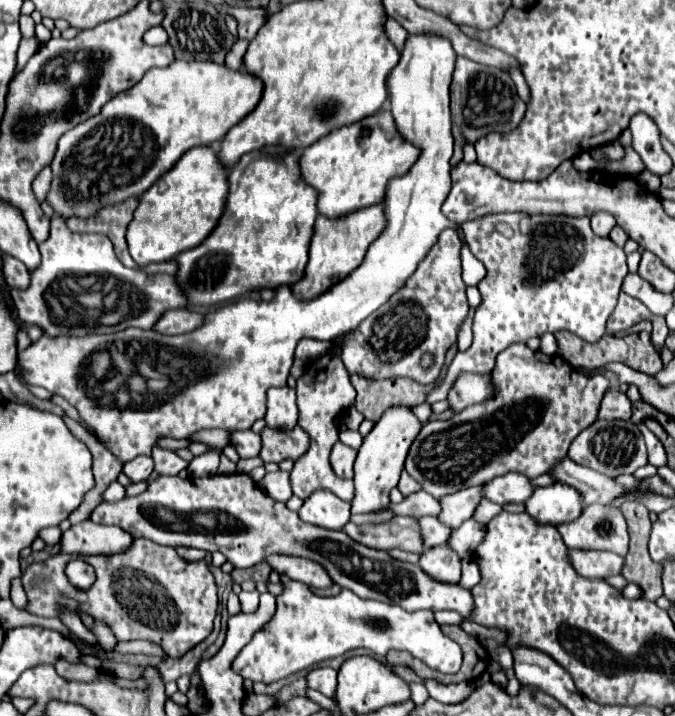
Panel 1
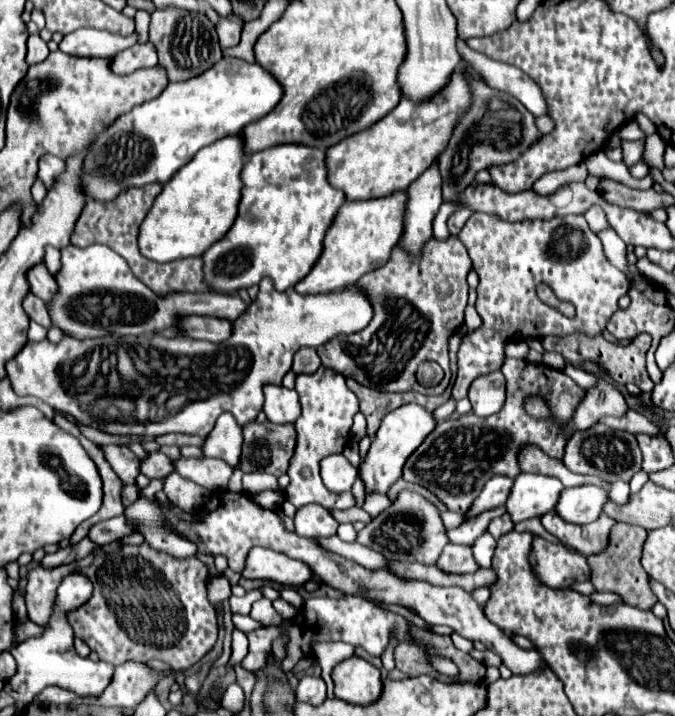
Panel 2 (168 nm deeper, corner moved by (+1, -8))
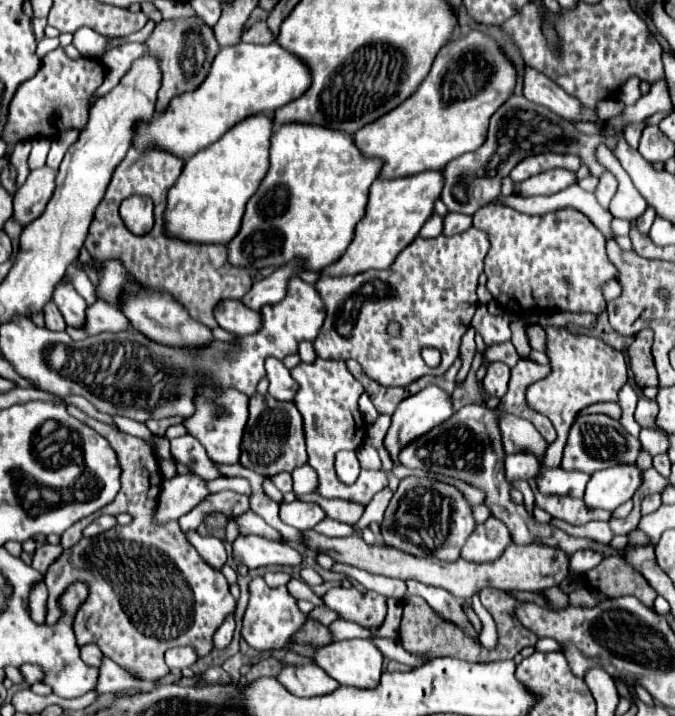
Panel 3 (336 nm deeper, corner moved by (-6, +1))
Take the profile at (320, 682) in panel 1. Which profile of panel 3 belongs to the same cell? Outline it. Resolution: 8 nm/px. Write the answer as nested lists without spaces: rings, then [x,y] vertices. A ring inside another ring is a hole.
[[[286,663],[276,677],[296,697],[320,697],[336,691],[340,685],[318,665],[290,665]]]

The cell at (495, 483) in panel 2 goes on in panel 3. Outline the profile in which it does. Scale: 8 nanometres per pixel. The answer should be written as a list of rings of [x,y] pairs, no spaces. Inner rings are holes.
[[[520,451],[506,455],[506,479],[512,483],[514,479],[528,481],[530,475],[536,475],[540,471],[540,461],[530,451]]]

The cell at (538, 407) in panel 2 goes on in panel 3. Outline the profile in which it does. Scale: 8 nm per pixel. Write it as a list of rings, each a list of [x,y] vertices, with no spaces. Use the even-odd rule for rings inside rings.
[[[544,327],[546,331],[546,355],[550,359],[550,375],[532,383],[526,391],[530,407],[546,415],[558,437],[554,443],[548,443],[544,457],[542,457],[542,467],[552,469],[560,465],[562,459],[562,449],[566,445],[566,435],[570,431],[570,423],[574,423],[578,411],[582,407],[588,407],[592,403],[600,401],[616,401],[620,387],[626,383],[626,361],[624,355],[604,341],[588,335],[574,335],[566,327]]]

